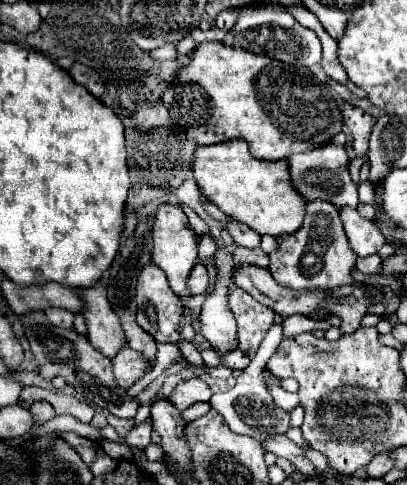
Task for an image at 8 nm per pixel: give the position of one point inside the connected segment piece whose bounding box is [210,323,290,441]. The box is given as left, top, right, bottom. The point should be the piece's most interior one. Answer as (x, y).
(248, 409)

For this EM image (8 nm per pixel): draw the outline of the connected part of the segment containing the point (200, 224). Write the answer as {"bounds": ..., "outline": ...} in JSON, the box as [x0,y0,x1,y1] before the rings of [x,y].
{"bounds":[184,207,210,235],"outline":[[[184,207],[184,211],[188,213],[188,219],[190,219],[190,225],[194,227],[194,231],[200,235],[200,233],[206,233],[206,235],[210,235],[210,227],[206,225],[206,221],[202,221],[190,207]]]}

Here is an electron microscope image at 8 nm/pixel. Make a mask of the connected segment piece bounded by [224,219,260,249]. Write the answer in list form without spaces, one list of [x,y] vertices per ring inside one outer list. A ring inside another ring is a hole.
[[[230,219],[226,225],[224,225],[224,229],[232,235],[232,239],[234,239],[234,243],[236,245],[244,245],[244,247],[258,247],[260,245],[260,235],[256,233],[256,231],[252,231],[248,225],[244,225],[244,223],[238,223],[238,221],[234,221],[234,219]]]

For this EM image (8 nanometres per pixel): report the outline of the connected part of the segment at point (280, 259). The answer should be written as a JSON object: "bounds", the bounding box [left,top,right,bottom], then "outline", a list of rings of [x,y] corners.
{"bounds":[270,201,356,289],"outline":[[[310,201],[306,205],[304,225],[290,235],[276,237],[278,249],[270,257],[270,273],[276,283],[288,289],[334,289],[348,283],[354,283],[352,271],[356,255],[348,247],[346,233],[336,205],[328,201]]]}

